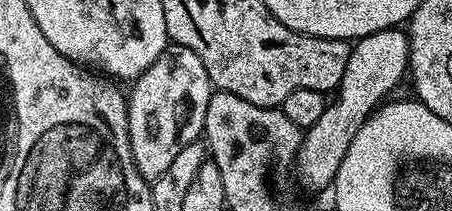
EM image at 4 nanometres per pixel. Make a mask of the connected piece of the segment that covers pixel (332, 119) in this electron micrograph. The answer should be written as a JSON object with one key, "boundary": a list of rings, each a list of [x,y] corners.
{"boundary":[[[403,27],[378,30],[352,44],[350,62],[346,62],[346,74],[342,74],[338,91],[328,100],[326,110],[322,110],[322,118],[306,129],[300,141],[294,172],[310,191],[316,192],[327,184],[329,187],[335,181],[354,134],[389,99],[388,94],[399,86],[400,79],[409,75],[409,54],[408,34]]]}

